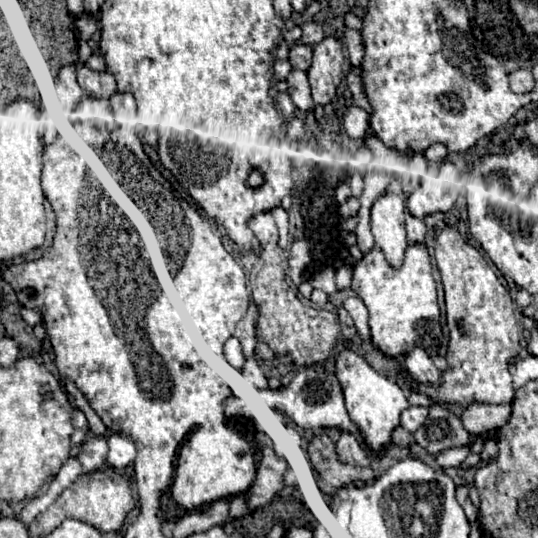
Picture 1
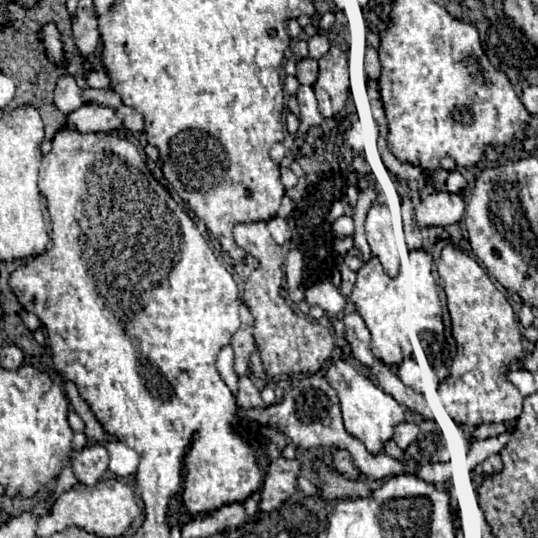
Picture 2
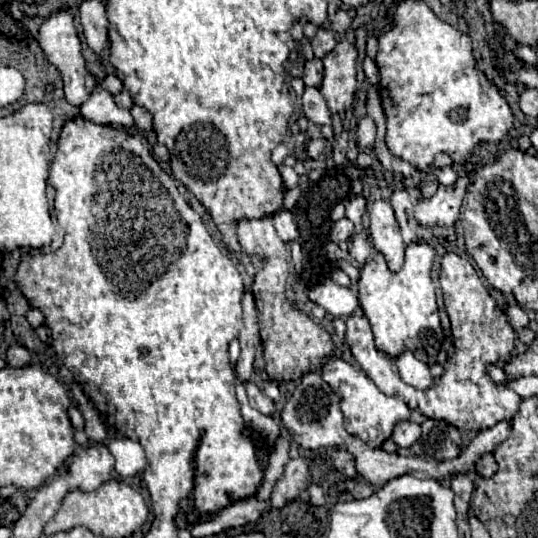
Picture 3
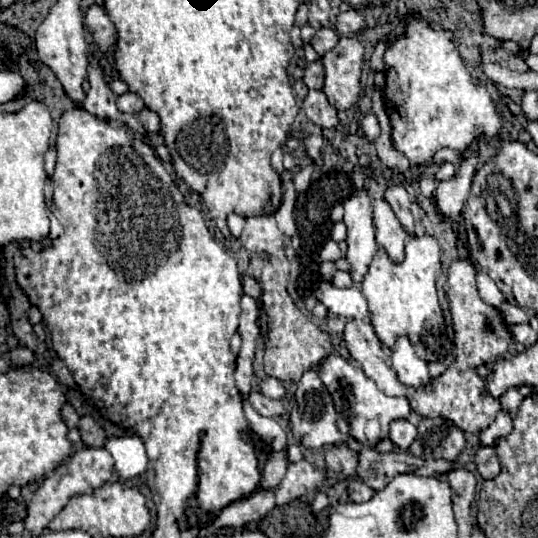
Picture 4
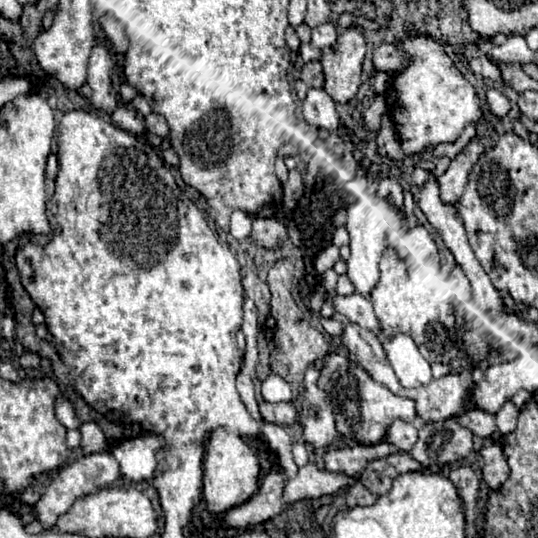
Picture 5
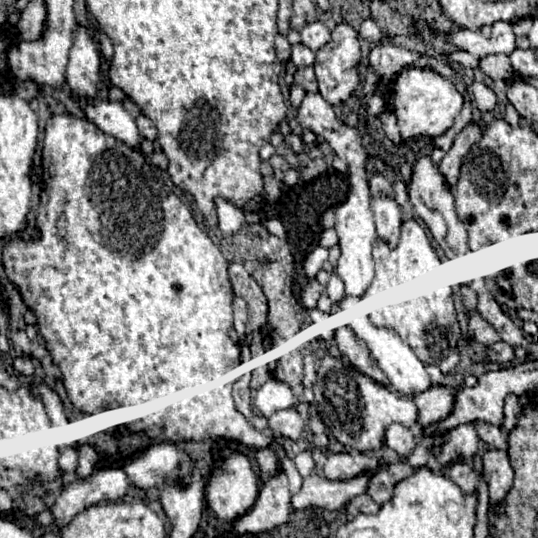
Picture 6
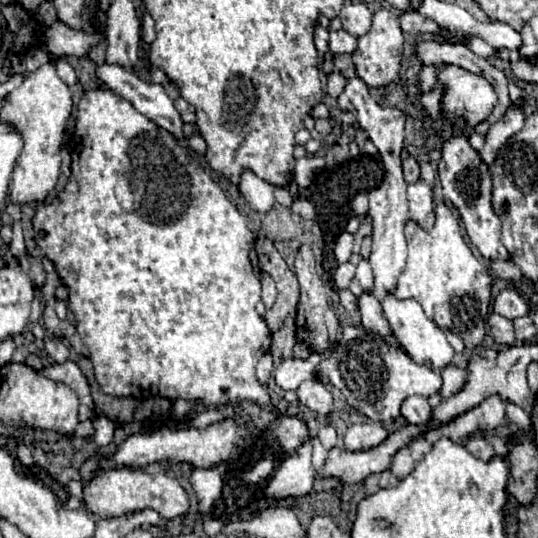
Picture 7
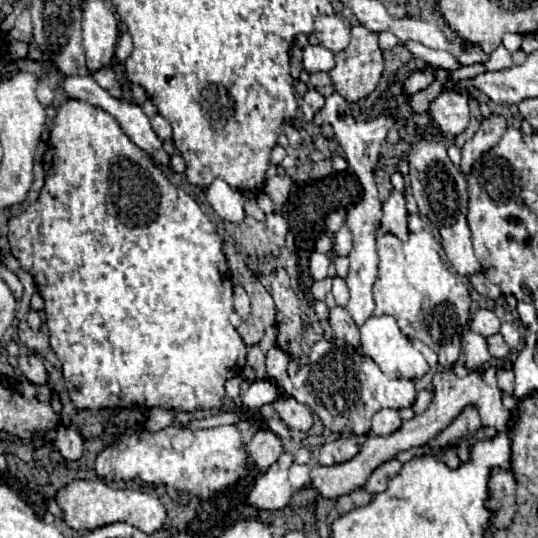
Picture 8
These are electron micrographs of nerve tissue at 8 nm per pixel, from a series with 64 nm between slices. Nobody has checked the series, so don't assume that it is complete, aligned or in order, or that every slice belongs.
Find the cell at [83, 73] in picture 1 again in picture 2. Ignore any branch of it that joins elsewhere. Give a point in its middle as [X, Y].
[109, 99]

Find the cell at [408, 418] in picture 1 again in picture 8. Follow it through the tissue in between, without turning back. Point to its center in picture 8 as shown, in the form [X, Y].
[386, 422]

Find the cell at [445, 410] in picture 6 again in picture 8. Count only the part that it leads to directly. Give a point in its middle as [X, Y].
[423, 400]

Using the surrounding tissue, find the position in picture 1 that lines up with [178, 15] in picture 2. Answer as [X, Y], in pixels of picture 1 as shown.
[170, 3]

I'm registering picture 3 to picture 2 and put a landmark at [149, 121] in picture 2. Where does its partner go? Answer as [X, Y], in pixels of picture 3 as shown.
[154, 120]

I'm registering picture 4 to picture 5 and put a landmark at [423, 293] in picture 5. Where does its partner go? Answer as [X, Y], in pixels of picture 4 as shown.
[419, 290]

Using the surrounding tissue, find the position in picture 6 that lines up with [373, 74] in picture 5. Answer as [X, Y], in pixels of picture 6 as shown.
[364, 73]

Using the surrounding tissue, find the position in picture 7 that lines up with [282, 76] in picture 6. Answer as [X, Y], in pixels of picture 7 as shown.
[320, 60]

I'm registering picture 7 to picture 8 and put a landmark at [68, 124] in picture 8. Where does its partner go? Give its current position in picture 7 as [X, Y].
[93, 110]

